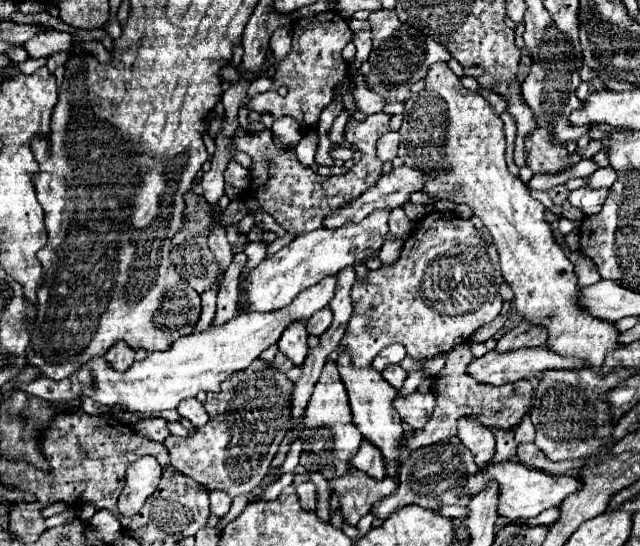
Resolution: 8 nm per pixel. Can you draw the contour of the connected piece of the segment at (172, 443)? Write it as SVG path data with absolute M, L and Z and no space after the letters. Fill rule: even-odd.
M260 358L252 362L246 370L234 372L234 376L228 376L220 384L218 394L208 394L204 408L210 420L206 426L198 428L192 436L186 436L186 438L168 436L164 440L164 446L170 452L170 464L180 472L192 476L200 484L204 484L208 490L218 488L232 498L238 494L248 494L268 474L270 460L274 458L278 444L282 442L288 430L288 424L292 420L292 390L294 390L294 382L288 380L284 372L272 368L270 362L264 362Z

